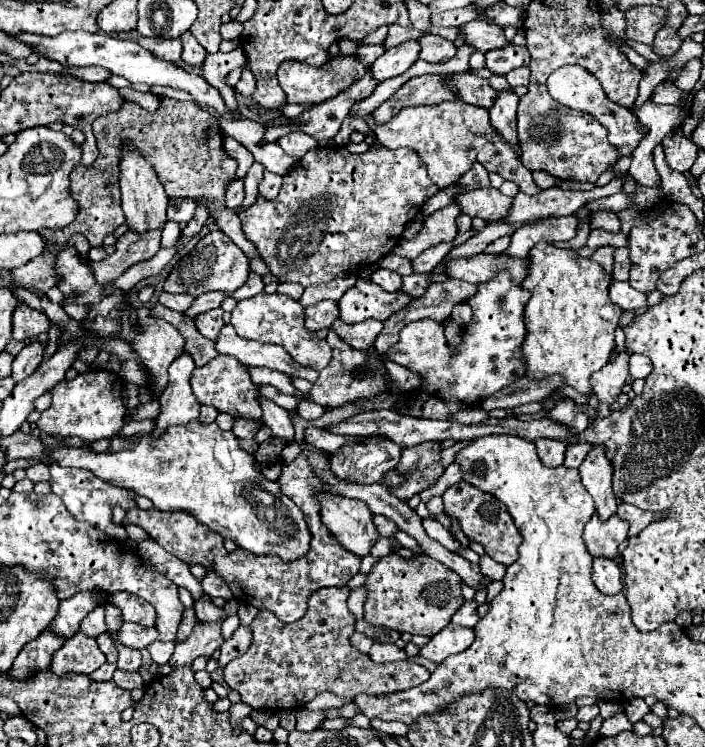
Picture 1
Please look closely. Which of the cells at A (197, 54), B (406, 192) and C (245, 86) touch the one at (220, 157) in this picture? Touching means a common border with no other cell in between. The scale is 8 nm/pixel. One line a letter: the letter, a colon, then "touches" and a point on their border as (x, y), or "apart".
A: apart
B: touches (245, 236)
C: apart

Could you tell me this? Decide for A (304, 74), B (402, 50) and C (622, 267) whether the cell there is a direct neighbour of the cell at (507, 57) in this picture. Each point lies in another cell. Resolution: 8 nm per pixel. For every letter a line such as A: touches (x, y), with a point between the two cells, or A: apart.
A: apart
B: apart
C: apart

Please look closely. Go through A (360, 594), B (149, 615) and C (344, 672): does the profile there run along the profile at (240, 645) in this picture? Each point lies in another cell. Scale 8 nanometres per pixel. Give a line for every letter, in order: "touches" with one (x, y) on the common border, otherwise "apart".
A: apart
B: apart
C: touches (245, 651)

